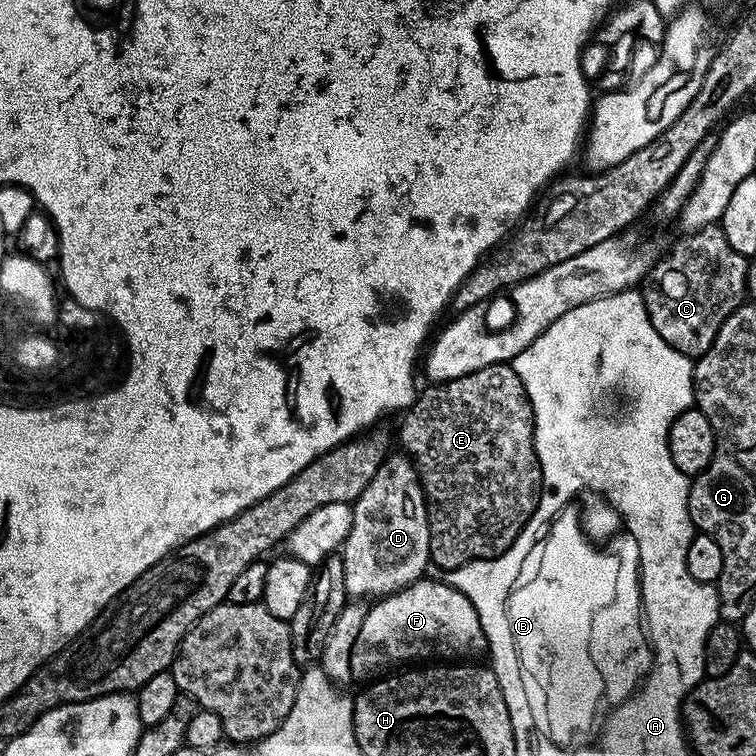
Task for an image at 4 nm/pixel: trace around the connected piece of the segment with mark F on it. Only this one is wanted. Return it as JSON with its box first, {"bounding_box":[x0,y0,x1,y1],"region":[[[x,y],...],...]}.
{"bounding_box":[350,579,488,682],"region":[[[443,579],[415,580],[410,586],[398,590],[394,594],[377,599],[371,609],[365,611],[362,630],[358,630],[358,642],[354,642],[354,650],[350,654],[350,670],[352,680],[371,682],[401,666],[412,666],[420,662],[472,662],[488,650],[488,639],[482,630],[482,622],[478,618],[478,610],[456,588],[445,584]]]}

